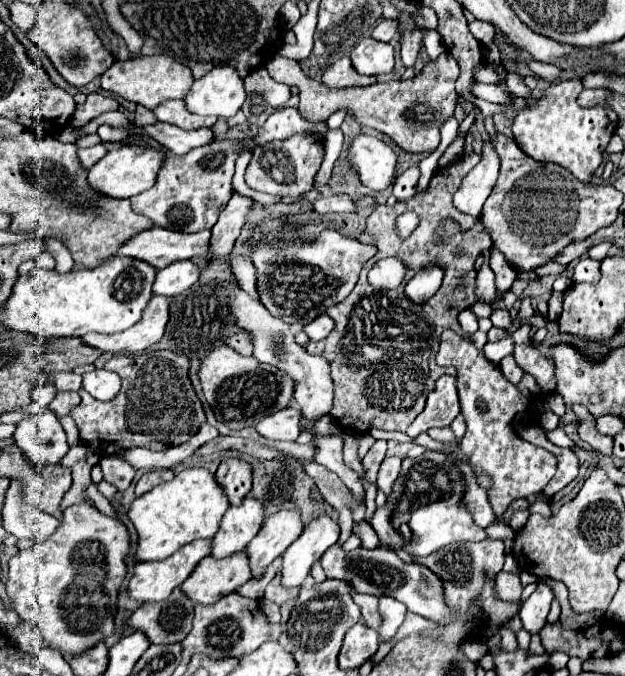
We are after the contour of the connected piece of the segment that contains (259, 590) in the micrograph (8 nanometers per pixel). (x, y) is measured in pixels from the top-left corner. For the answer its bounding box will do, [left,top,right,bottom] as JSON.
[237,558,281,600]

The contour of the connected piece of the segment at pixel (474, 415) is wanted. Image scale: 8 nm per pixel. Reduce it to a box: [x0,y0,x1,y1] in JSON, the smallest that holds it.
[437,332,557,516]

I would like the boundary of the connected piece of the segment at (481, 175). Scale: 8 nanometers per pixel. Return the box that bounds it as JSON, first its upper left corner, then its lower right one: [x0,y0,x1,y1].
[453,142,499,218]

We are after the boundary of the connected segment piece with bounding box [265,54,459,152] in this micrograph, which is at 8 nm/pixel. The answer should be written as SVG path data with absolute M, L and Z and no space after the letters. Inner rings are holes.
M275 54L265 64L265 68L273 80L299 88L299 112L307 122L327 122L327 118L335 110L347 108L359 124L387 134L391 140L395 140L397 146L401 146L407 152L435 150L439 146L439 128L447 118L453 116L457 104L455 80L459 76L459 66L457 62L453 62L453 58L449 58L449 54L441 54L437 62L429 62L425 70L411 80L389 80L365 88L341 90L329 90L319 80L307 78L295 60L283 58L279 54Z

